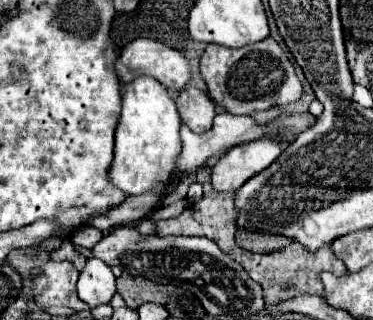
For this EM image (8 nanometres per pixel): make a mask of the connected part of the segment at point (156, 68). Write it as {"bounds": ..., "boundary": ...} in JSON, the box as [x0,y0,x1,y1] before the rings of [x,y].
{"bounds":[114,37,190,91],"boundary":[[[138,37],[138,39],[130,41],[128,45],[124,45],[116,57],[114,67],[116,67],[116,75],[122,83],[130,83],[132,79],[136,79],[140,75],[148,75],[148,77],[154,77],[156,81],[160,81],[166,89],[180,91],[190,79],[188,59],[180,51],[176,51],[160,41],[152,41],[152,39],[144,39],[144,37]]]}

